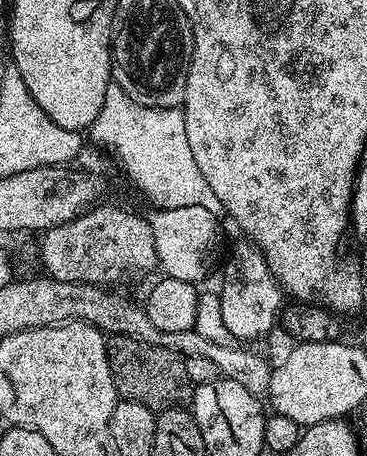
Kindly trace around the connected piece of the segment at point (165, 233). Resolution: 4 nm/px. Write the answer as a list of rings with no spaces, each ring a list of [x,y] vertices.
[[[197,206],[155,210],[153,214],[149,216],[149,221],[155,235],[156,260],[161,272],[170,278],[200,283],[221,260],[224,245],[221,218],[206,207]]]

